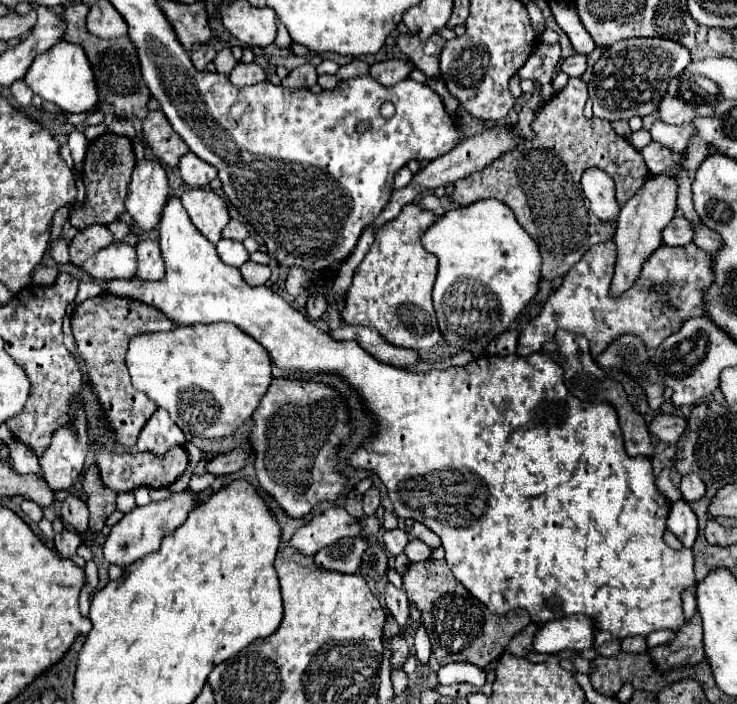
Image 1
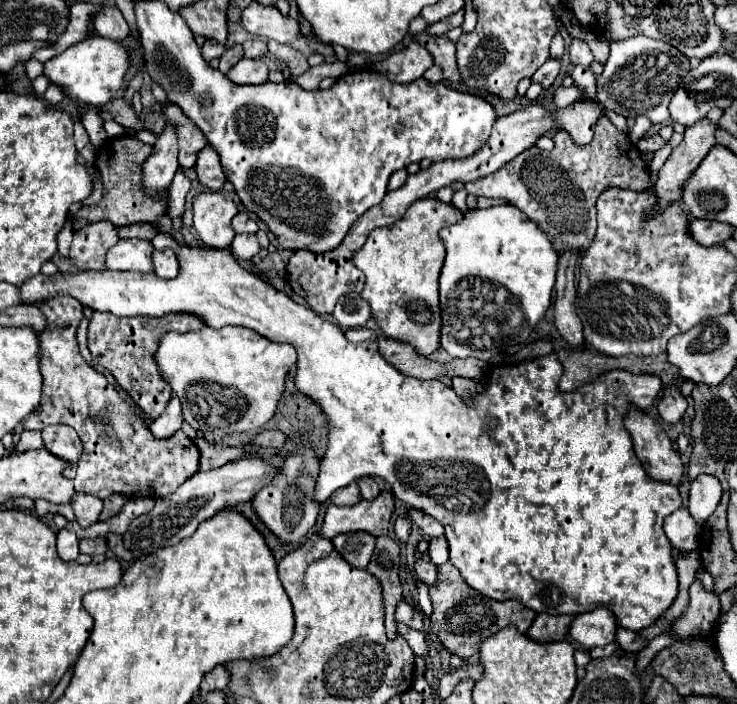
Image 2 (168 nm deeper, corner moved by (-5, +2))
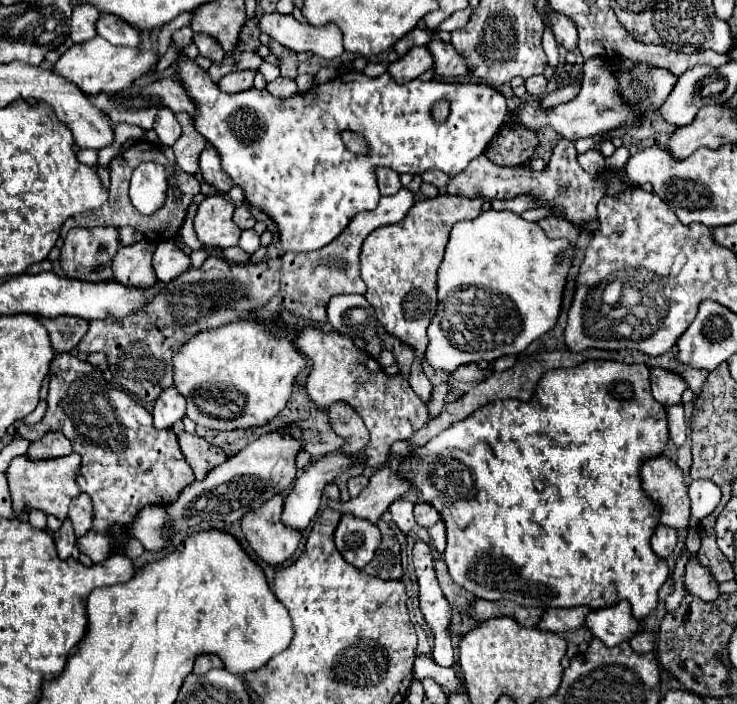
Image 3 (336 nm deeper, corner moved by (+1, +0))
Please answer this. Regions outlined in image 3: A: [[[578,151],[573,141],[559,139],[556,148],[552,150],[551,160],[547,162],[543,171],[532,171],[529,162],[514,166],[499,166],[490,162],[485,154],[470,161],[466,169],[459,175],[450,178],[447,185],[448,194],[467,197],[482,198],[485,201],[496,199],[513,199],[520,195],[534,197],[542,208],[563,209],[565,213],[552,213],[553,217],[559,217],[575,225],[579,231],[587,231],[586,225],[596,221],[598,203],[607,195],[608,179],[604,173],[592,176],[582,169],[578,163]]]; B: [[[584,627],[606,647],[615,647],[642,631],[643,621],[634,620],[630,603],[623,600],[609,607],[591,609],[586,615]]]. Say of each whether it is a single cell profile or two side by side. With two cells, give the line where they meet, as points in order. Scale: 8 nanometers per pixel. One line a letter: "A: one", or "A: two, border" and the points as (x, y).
A: one
B: one

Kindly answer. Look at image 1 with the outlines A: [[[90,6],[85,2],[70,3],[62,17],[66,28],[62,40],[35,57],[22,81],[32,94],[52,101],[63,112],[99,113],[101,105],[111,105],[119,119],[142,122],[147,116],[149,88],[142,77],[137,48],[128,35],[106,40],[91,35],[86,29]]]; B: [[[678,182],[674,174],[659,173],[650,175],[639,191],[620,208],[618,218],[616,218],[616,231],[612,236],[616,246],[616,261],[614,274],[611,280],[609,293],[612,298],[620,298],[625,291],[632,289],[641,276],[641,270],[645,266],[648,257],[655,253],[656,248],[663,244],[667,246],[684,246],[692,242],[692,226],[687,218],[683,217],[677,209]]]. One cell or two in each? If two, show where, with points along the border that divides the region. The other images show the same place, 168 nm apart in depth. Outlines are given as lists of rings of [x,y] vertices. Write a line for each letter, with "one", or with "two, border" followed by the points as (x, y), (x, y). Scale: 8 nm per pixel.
A: two, border (62, 40), (78, 44), (85, 54), (91, 69), (97, 98), (90, 111)
B: two, border (677, 211), (662, 228), (660, 235), (664, 243)

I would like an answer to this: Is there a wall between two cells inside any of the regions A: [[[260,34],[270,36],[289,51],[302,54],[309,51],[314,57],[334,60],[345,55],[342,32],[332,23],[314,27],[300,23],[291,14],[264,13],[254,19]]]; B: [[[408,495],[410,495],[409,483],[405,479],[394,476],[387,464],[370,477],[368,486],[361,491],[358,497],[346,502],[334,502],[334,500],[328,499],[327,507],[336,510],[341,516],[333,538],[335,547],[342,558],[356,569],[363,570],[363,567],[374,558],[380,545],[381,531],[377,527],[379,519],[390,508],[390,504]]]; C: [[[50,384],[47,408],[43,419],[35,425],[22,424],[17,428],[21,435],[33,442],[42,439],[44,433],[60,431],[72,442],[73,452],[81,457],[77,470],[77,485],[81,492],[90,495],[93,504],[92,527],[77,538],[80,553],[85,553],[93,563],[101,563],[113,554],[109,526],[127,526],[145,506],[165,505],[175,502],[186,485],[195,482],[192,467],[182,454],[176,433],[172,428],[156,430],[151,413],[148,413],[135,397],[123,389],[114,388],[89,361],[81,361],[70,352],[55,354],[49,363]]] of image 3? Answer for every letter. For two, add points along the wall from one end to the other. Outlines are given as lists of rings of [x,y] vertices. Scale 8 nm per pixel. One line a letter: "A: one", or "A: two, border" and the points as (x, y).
A: one
B: two, border (341, 516), (347, 513), (351, 514), (369, 520), (376, 525)
C: one

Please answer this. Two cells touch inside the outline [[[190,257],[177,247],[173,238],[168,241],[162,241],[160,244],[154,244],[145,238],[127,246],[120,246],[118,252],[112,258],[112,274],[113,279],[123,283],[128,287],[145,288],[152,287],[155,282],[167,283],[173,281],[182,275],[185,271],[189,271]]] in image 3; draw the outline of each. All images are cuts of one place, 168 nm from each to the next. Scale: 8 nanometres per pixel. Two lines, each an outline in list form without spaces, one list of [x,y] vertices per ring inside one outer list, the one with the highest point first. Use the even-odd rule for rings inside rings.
[[[145,238],[127,246],[120,246],[112,258],[113,279],[128,287],[137,288],[152,287],[155,282],[159,282],[152,266],[155,246],[156,244]]]
[[[171,238],[155,246],[152,266],[156,278],[163,284],[173,281],[185,271],[189,271],[190,261],[190,257],[182,249],[179,249]]]

